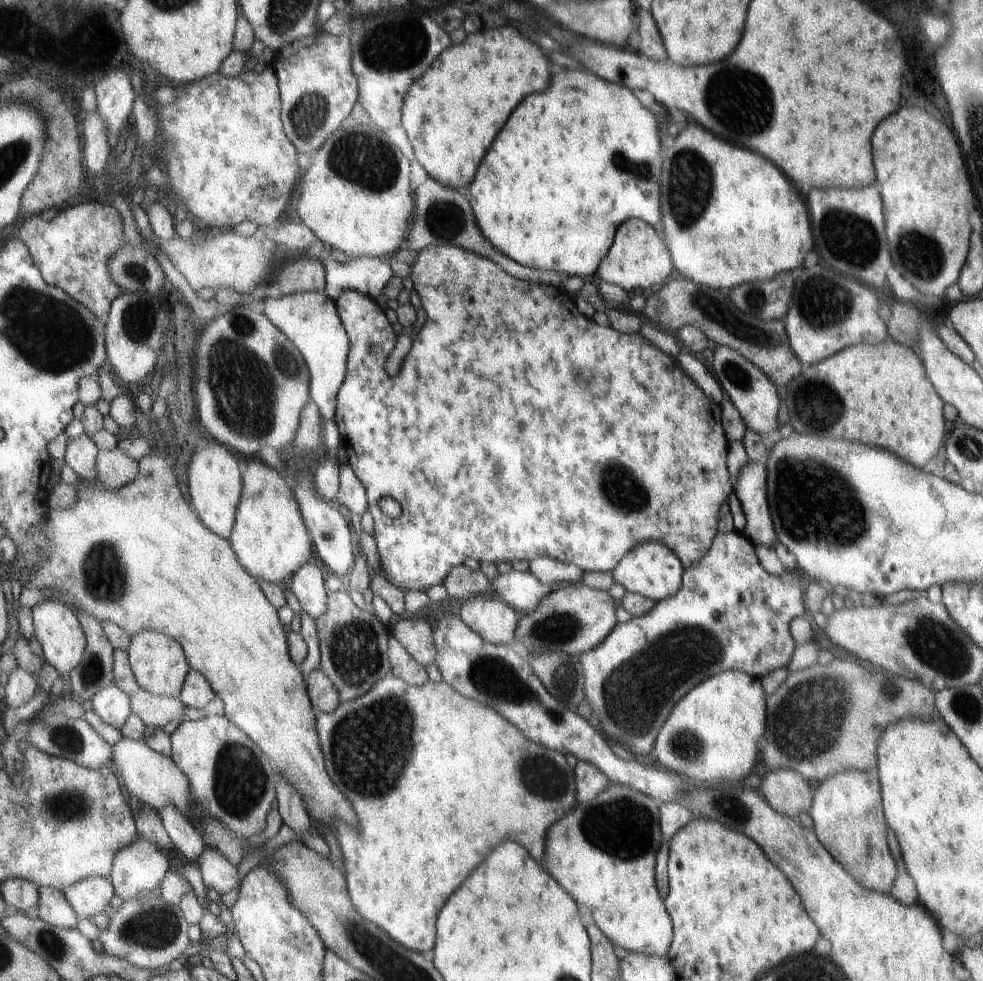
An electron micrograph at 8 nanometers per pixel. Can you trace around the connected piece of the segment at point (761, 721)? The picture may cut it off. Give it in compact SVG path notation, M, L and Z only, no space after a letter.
M729 670L707 678L700 685L695 686L692 693L688 694L674 709L672 716L665 724L658 738L655 749L659 765L667 770L686 772L683 775L690 781L700 784L717 785L720 783L740 783L752 772L759 744L766 732L766 692L762 688L761 680L752 678L746 672Z

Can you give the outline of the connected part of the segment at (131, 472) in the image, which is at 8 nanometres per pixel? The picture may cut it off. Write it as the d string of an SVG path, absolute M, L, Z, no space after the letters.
M105 450L99 456L96 484L116 492L138 480L140 473L141 462L128 456L126 450Z

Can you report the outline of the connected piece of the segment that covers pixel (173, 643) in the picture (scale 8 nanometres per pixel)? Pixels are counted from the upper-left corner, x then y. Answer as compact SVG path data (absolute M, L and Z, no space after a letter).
M155 630L144 631L133 636L129 654L134 672L143 688L152 694L181 698L193 667L187 657L185 646L182 646L178 639Z

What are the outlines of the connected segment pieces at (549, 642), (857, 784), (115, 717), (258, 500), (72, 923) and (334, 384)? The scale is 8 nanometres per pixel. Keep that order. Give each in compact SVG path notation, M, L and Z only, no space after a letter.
M582 582L561 585L546 596L532 614L524 614L516 640L528 650L529 657L546 654L546 651L581 657L597 649L620 624L614 599L610 591L590 588Z
M846 770L814 785L809 813L818 840L860 886L891 894L898 868L886 841L888 823L882 812L880 790L879 779L872 773Z
M117 684L94 698L95 712L108 724L122 730L134 713L132 697Z
M261 459L250 462L243 477L245 489L231 540L237 556L246 570L260 582L279 583L293 578L302 567L317 560L313 536L302 514L298 496L282 472L271 468Z
M40 887L41 904L38 908L39 916L46 922L66 930L76 930L80 926L81 916L72 906L65 891Z
M326 293L273 294L265 299L265 313L302 350L312 374L313 399L321 408L325 420L336 420L339 394L348 374L352 352L352 340L340 316L339 303Z

